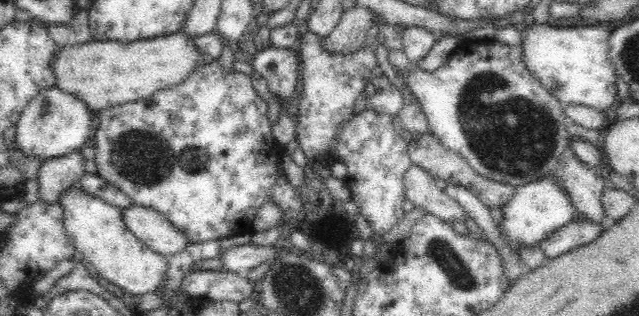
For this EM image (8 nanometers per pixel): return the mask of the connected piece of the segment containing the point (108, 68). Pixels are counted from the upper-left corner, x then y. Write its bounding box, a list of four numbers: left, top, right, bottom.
[52,32,205,111]

